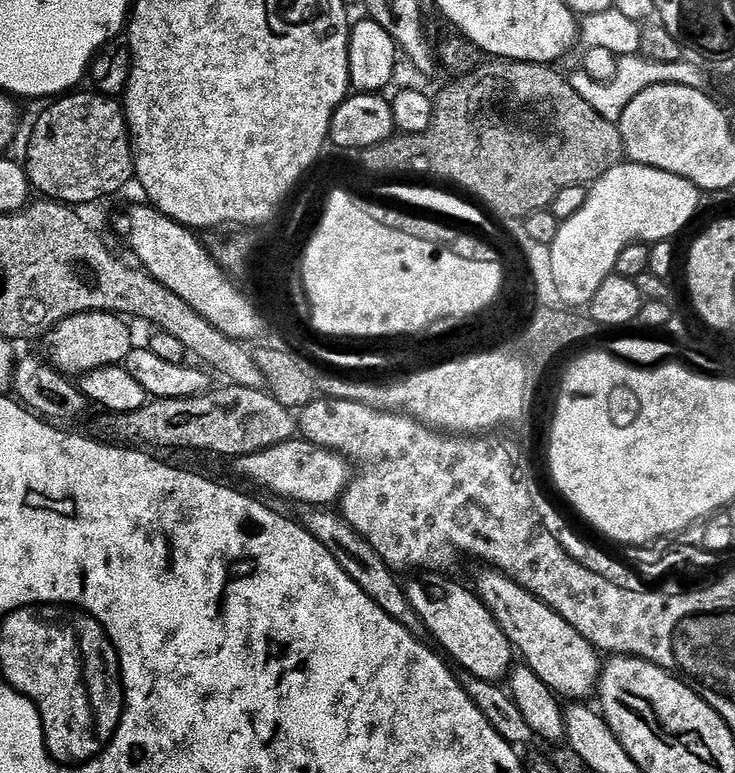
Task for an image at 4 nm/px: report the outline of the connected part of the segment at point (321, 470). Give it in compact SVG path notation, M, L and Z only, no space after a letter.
M293 438L278 446L270 446L266 450L258 450L249 456L241 456L235 461L236 472L244 480L273 492L276 496L285 496L288 500L296 500L297 505L314 504L328 506L340 496L336 488L344 491L344 487L336 484L336 480L328 480L328 449L319 448L303 438Z

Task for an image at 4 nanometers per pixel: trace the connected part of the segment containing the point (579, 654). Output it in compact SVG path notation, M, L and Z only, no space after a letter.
M482 568L474 586L474 592L509 640L517 653L524 655L523 663L528 666L546 684L561 697L586 698L593 695L598 684L602 667L601 657L592 643L570 622L566 622L550 606L534 598L524 587L518 586L502 572L490 568Z

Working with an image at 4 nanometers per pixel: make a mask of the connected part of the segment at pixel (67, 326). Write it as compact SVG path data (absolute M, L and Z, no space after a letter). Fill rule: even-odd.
M79 312L66 318L47 333L48 353L46 359L57 372L69 378L79 377L95 368L120 366L132 352L134 341L128 329L129 321L114 312Z

